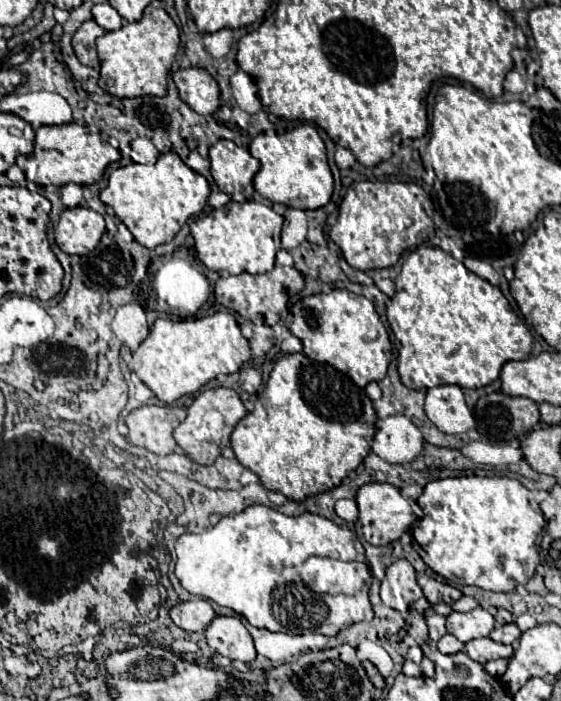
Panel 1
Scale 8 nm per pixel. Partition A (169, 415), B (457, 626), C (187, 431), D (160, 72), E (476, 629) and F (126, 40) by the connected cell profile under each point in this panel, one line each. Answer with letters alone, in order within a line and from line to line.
A
B E
C
D F

